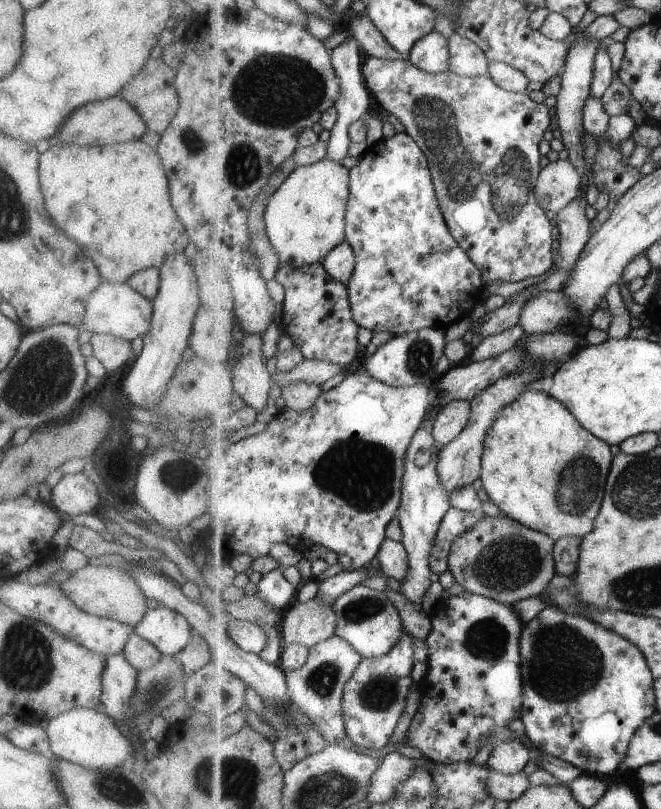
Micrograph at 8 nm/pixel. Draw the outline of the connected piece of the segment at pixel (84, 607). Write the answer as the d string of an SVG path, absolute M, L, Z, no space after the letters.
M85 565L74 570L67 580L58 585L62 593L79 610L101 618L113 619L132 627L143 618L148 609L145 603L146 596L140 591L130 574L119 567Z

